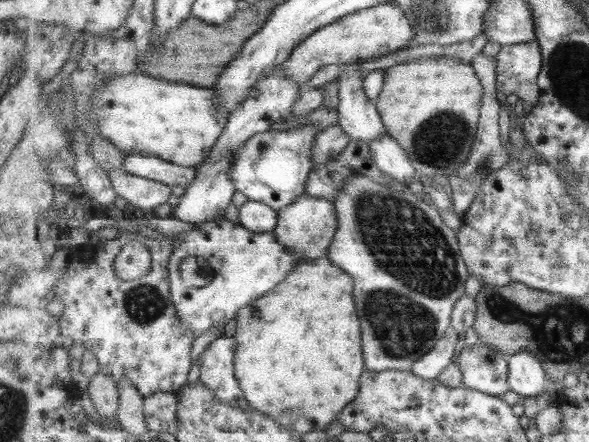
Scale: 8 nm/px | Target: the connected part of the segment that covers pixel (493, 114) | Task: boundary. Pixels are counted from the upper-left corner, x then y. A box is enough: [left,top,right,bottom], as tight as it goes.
[449,53,511,217]

